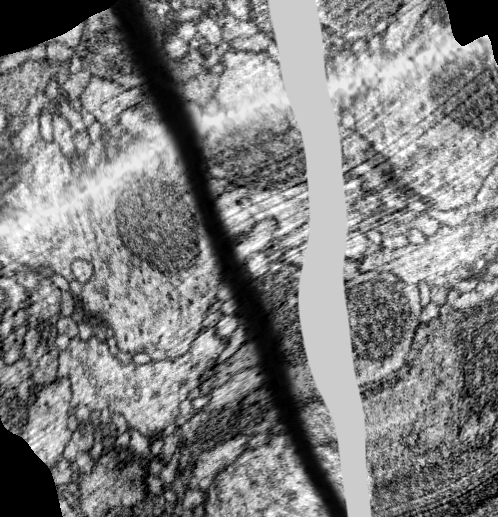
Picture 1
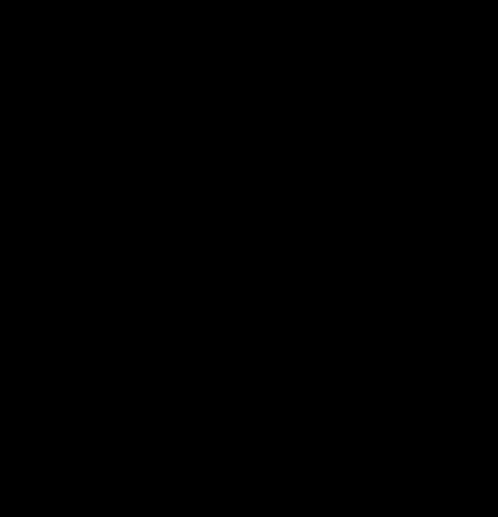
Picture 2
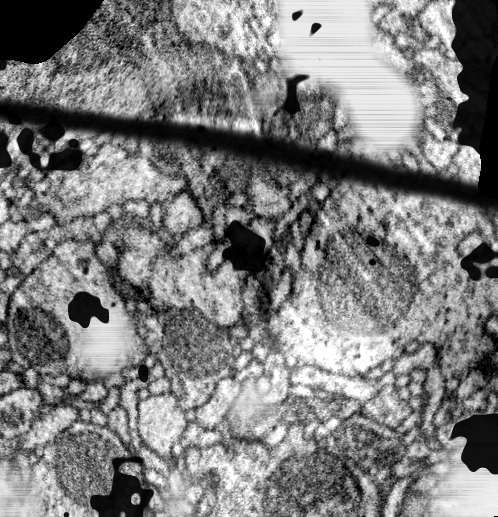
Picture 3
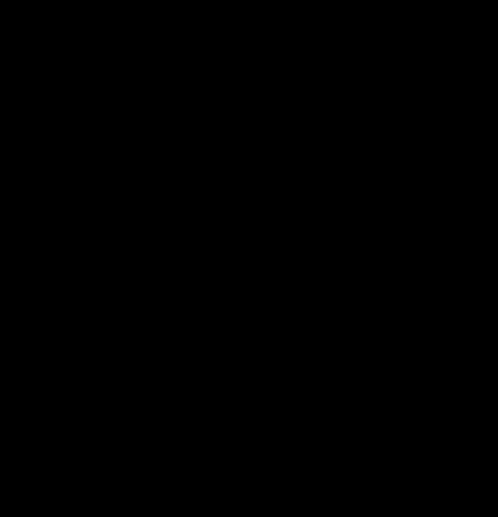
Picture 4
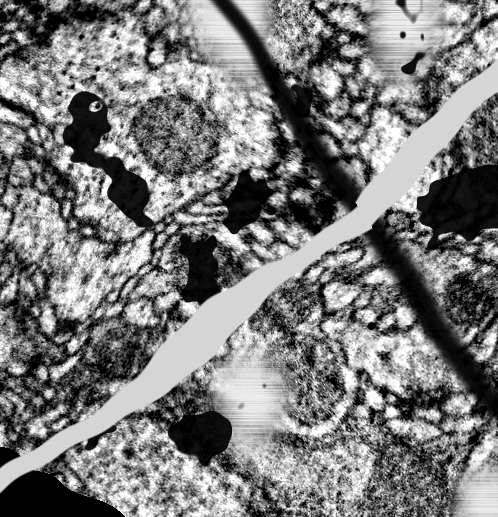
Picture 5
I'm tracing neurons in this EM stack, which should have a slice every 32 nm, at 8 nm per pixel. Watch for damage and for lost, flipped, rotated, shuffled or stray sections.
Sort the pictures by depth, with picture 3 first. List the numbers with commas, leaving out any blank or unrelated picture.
3, 1, 5

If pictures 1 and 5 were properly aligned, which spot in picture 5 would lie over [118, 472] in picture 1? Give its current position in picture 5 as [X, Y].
[13, 334]

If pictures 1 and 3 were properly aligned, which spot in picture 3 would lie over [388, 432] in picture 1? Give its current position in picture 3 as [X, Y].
[158, 60]

